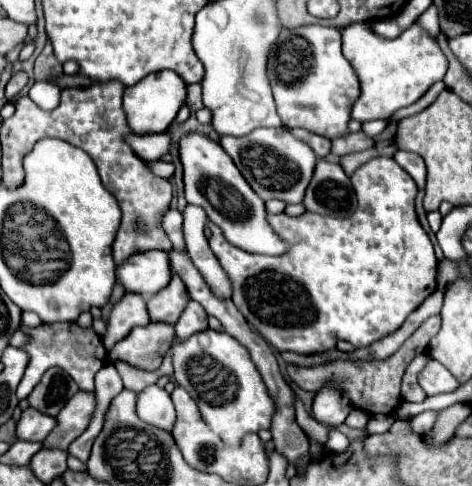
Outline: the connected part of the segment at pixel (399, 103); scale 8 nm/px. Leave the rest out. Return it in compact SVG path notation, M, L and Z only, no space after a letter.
M351 23L341 31L343 55L355 69L361 85L361 95L351 109L351 119L387 119L397 109L415 103L435 81L441 81L447 71L447 59L437 41L433 41L419 25L411 25L397 39L377 35L367 23Z

